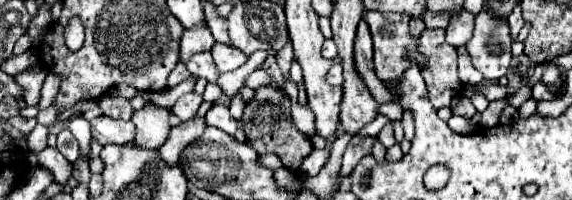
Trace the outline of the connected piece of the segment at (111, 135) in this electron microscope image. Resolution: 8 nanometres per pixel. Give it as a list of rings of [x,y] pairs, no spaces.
[[[98,117],[92,119],[92,137],[100,145],[126,145],[134,141],[136,127],[132,121],[116,121],[110,117]]]

